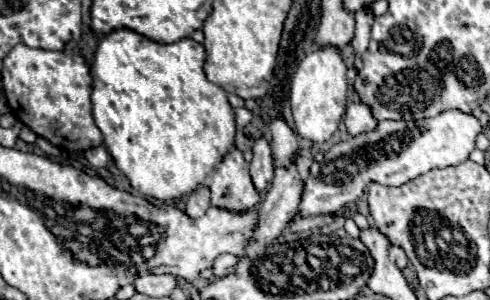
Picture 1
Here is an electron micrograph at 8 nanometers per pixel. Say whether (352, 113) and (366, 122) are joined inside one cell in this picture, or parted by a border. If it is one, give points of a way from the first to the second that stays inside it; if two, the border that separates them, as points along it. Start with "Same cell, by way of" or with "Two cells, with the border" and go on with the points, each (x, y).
Same cell, by way of (359, 117)

